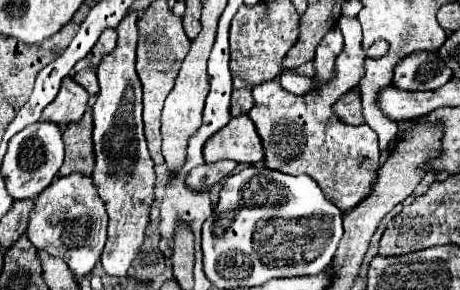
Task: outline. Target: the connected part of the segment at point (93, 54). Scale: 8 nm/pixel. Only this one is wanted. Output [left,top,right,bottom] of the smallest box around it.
[73,29,117,69]

